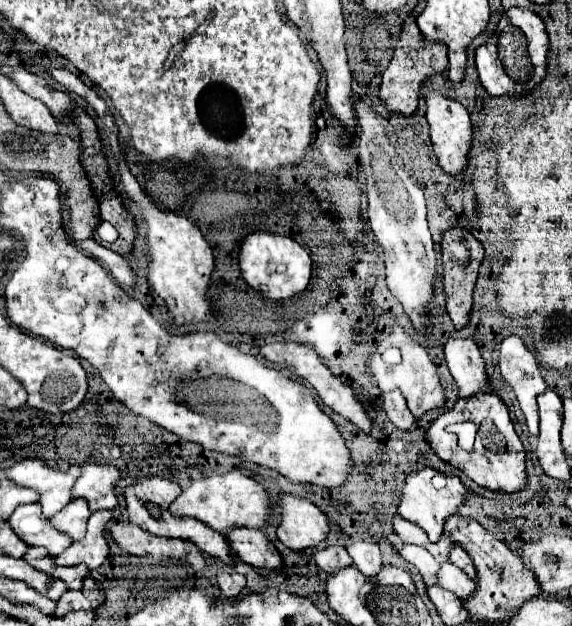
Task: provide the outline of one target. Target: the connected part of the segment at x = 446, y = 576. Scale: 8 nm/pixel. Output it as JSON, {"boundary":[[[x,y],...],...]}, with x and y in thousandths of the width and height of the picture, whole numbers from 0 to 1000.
{"boundary":[[[788,898],[771,901],[771,907],[764,911],[764,933],[771,939],[781,939],[788,946],[795,946],[802,955],[820,955],[827,949],[830,939],[830,927],[820,927],[813,920],[813,914],[806,914],[799,904],[792,904]]]}

